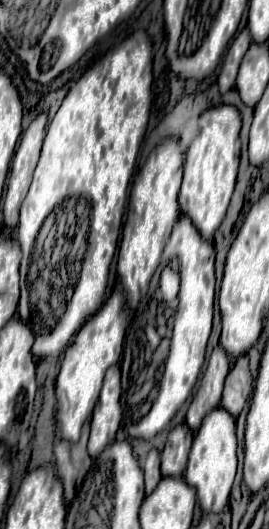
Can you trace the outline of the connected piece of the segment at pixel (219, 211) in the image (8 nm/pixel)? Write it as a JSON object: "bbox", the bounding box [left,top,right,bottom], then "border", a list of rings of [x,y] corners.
{"bbox":[178,104,240,240],"border":[[[220,104],[204,110],[198,118],[198,134],[192,140],[186,162],[184,180],[178,194],[180,210],[192,220],[204,240],[212,240],[216,228],[224,220],[240,162],[240,112],[230,104]]]}

